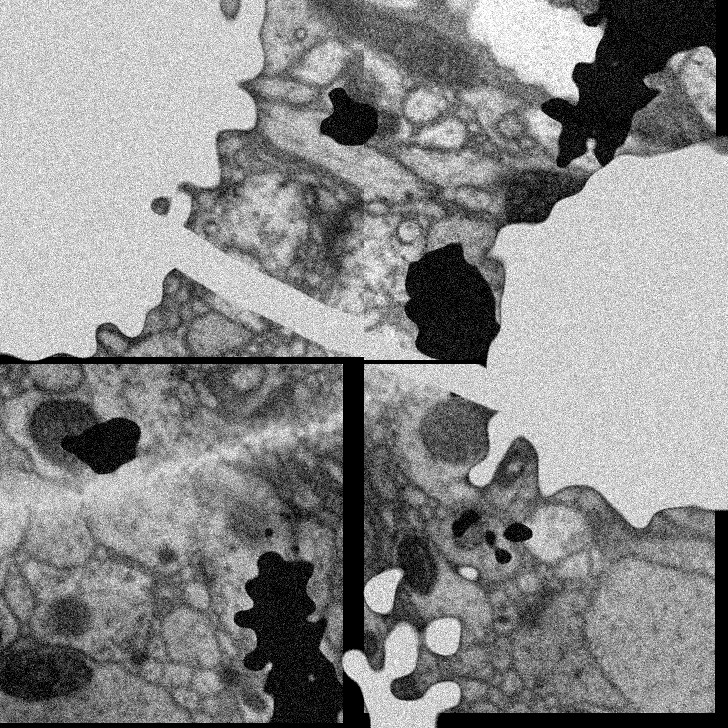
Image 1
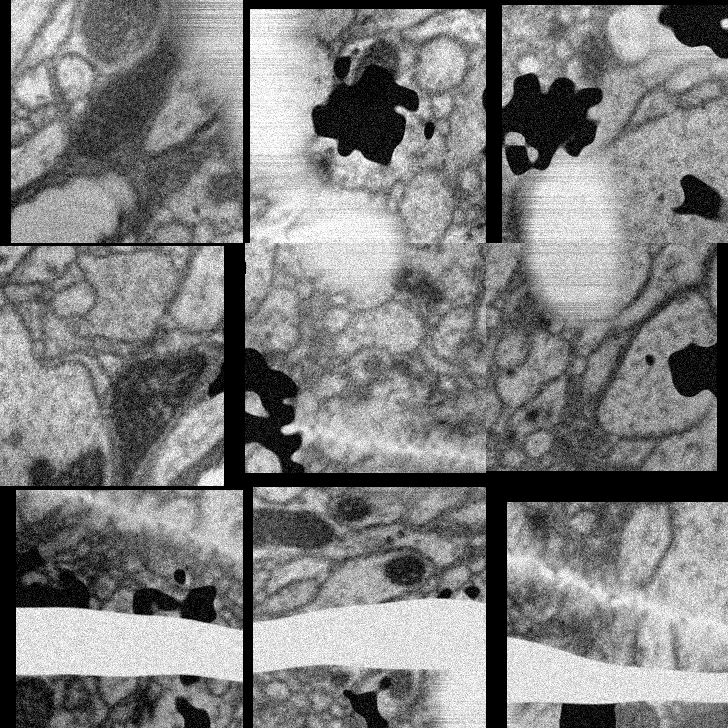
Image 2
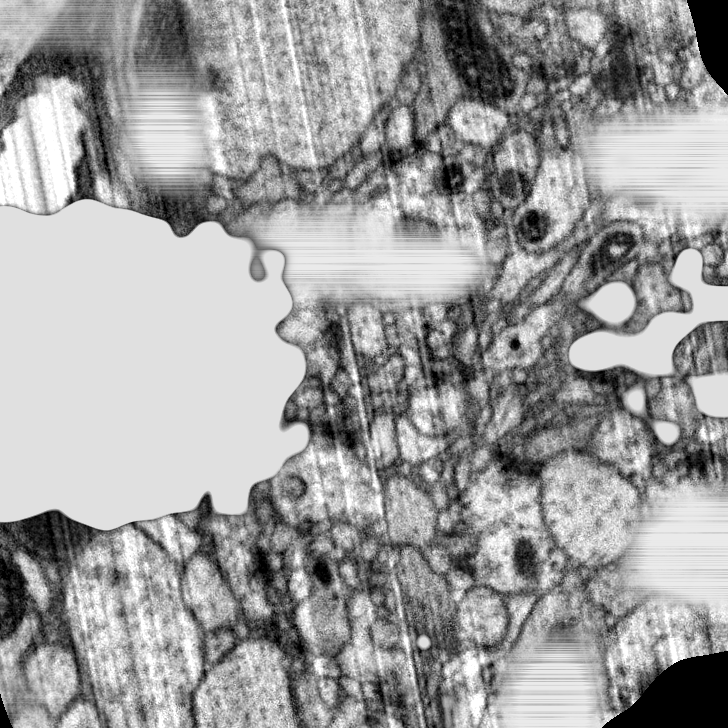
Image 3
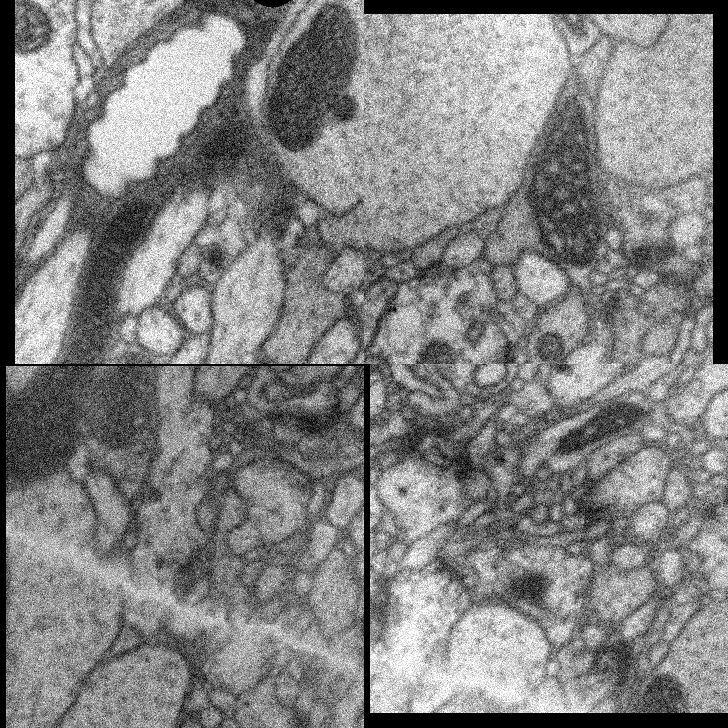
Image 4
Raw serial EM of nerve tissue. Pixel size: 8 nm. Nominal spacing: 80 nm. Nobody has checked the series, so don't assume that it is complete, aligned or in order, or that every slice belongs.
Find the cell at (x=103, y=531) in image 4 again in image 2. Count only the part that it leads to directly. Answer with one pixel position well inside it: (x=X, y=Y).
(x=655, y=655)

